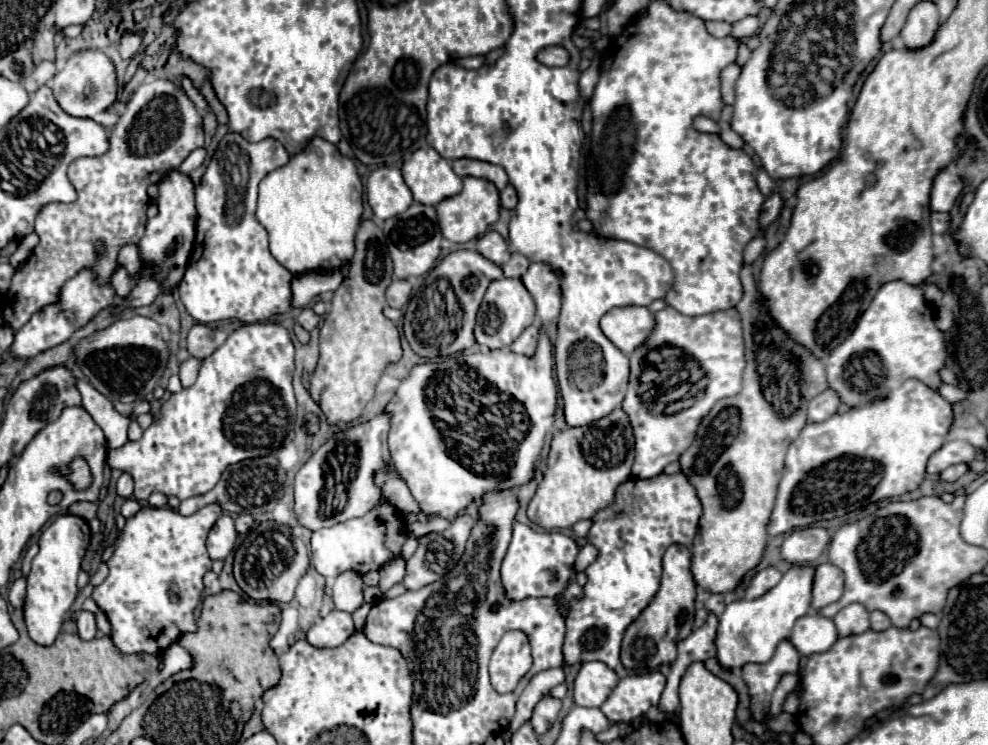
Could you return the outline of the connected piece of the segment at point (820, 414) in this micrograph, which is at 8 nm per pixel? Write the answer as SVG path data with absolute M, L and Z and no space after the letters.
M826 389L824 393L816 395L810 403L808 403L808 419L806 423L820 423L826 421L828 417L832 417L836 413L840 405L838 395L832 389Z

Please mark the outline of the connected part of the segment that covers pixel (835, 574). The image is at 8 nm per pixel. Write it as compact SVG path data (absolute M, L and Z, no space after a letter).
M822 563L816 567L814 585L812 585L812 609L820 611L822 607L840 599L844 587L842 571L836 565Z

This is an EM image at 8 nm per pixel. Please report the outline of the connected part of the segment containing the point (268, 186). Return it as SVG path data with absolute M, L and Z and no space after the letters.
M314 137L286 165L260 181L256 219L268 231L270 253L294 275L314 269L342 269L354 255L362 195L356 163L344 157L336 145Z

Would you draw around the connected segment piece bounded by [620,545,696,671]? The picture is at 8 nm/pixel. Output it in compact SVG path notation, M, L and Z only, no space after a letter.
M670 545L664 553L664 575L654 601L640 613L640 617L630 623L622 641L622 665L634 671L652 671L660 665L672 665L676 659L676 643L690 635L694 629L694 599L696 581L690 569L692 553L684 545Z

